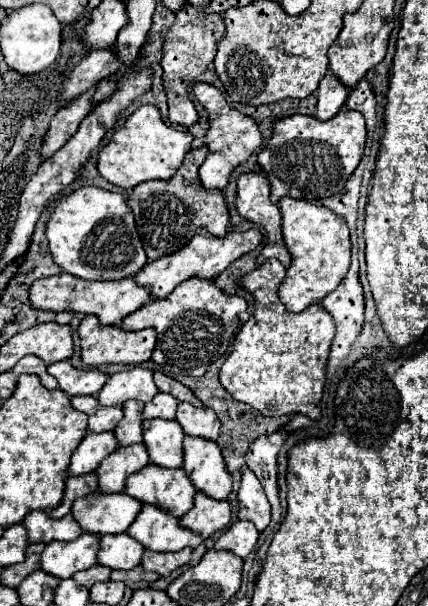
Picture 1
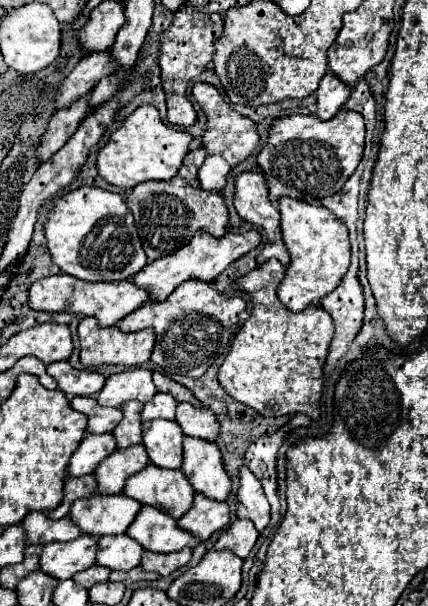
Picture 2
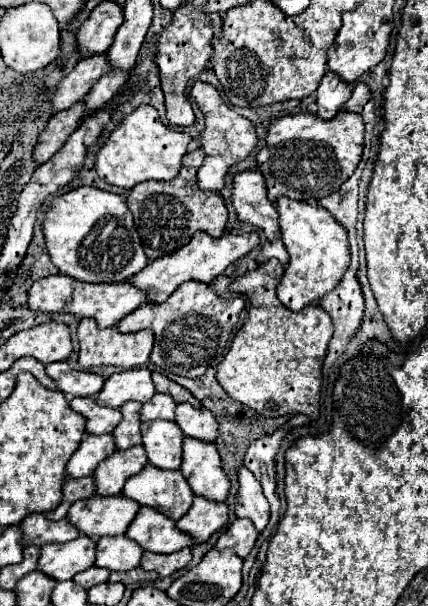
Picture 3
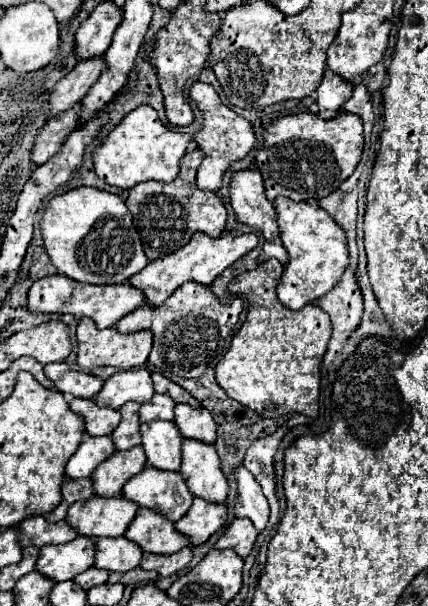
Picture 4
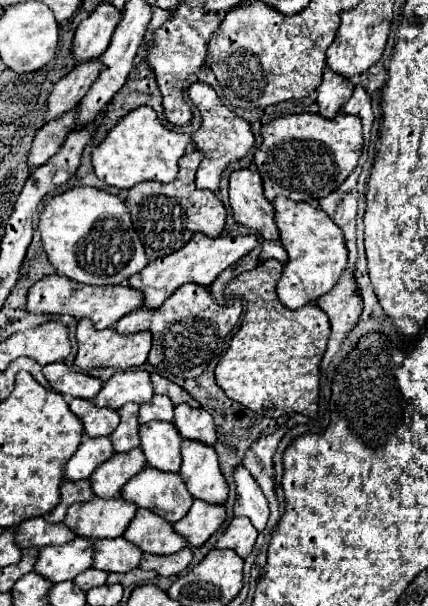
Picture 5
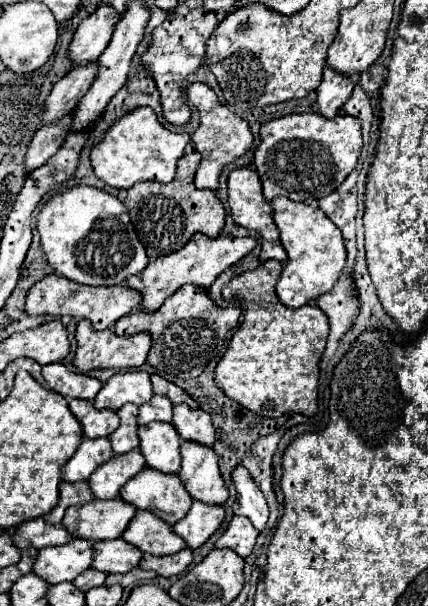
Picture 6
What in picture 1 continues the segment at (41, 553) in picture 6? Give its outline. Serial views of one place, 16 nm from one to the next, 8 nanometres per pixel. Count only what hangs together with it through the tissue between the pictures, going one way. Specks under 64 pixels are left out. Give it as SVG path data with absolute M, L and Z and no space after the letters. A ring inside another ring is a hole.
M84 532L72 542L52 540L46 544L40 560L40 568L60 580L70 578L74 572L86 570L98 562L100 536Z

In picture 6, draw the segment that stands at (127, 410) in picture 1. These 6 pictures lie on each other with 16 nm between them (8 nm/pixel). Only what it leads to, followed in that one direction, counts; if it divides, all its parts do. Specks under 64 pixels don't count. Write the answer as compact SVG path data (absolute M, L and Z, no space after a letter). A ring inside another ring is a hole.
M124 404L118 410L120 426L116 428L114 434L110 434L110 442L112 442L114 454L124 454L124 452L130 452L130 450L138 448L140 438L136 436L136 432L138 432L136 412L138 412L138 406L136 404Z

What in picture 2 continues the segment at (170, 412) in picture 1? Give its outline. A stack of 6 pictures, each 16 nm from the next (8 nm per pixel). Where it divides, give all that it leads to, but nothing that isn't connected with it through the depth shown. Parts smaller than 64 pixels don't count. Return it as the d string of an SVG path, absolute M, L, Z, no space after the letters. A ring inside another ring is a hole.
M156 394L150 402L144 404L142 410L142 420L154 420L154 418L164 418L164 420L174 420L174 412L176 412L178 402L172 400L172 396L168 394Z

